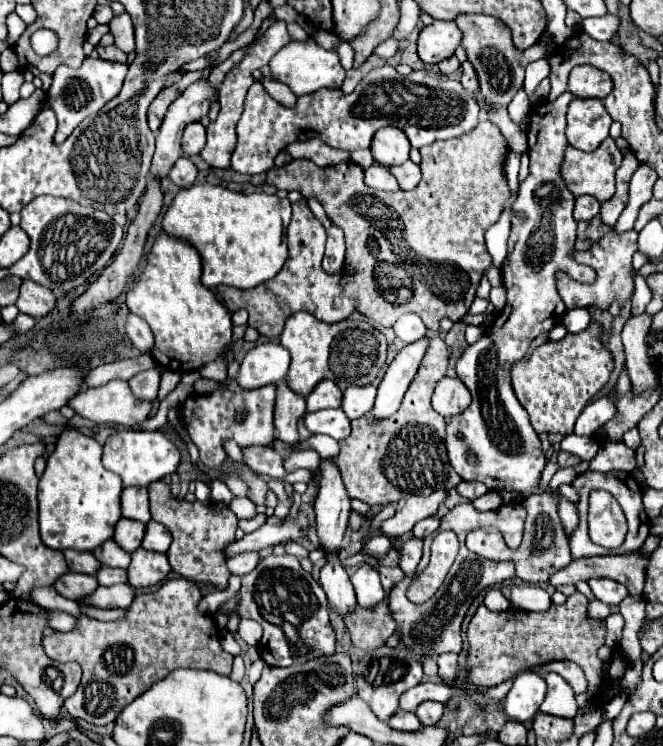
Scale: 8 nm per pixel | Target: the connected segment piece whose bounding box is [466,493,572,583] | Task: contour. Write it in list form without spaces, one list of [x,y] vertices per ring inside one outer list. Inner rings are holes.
[[[530,495],[526,499],[522,499],[522,507],[526,509],[526,521],[524,521],[524,539],[522,545],[512,551],[508,547],[502,547],[502,543],[498,543],[498,547],[486,547],[482,549],[480,543],[476,545],[476,531],[468,533],[466,537],[466,547],[470,551],[474,551],[480,557],[486,559],[494,559],[494,561],[514,561],[516,565],[516,577],[524,579],[526,583],[546,583],[548,577],[552,573],[556,573],[558,569],[566,567],[572,557],[570,557],[570,547],[568,547],[568,539],[564,537],[562,531],[562,523],[558,517],[558,509],[556,509],[556,499],[552,495]]]

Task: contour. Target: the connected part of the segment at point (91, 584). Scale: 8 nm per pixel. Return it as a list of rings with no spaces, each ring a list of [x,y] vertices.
[[[70,571],[54,583],[54,589],[66,599],[82,601],[82,599],[86,599],[86,595],[90,595],[90,593],[94,593],[94,589],[98,589],[98,579],[94,575]]]

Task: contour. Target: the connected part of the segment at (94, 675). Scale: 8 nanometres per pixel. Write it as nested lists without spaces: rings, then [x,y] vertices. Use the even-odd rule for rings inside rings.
[[[176,577],[166,581],[156,593],[138,595],[122,619],[98,621],[80,615],[72,631],[56,631],[44,637],[42,645],[49,658],[60,663],[76,661],[82,667],[82,681],[76,693],[64,701],[64,709],[74,719],[108,725],[154,681],[164,679],[178,667],[212,669],[220,675],[230,675],[232,655],[218,645],[218,627],[212,615],[198,609],[200,599],[202,595],[194,581]],[[86,685],[88,703],[84,695]]]

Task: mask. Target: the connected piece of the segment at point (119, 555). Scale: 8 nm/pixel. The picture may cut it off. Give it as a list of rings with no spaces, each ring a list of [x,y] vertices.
[[[106,541],[98,549],[94,549],[94,557],[108,567],[128,567],[130,565],[130,553],[126,553],[118,543]]]

